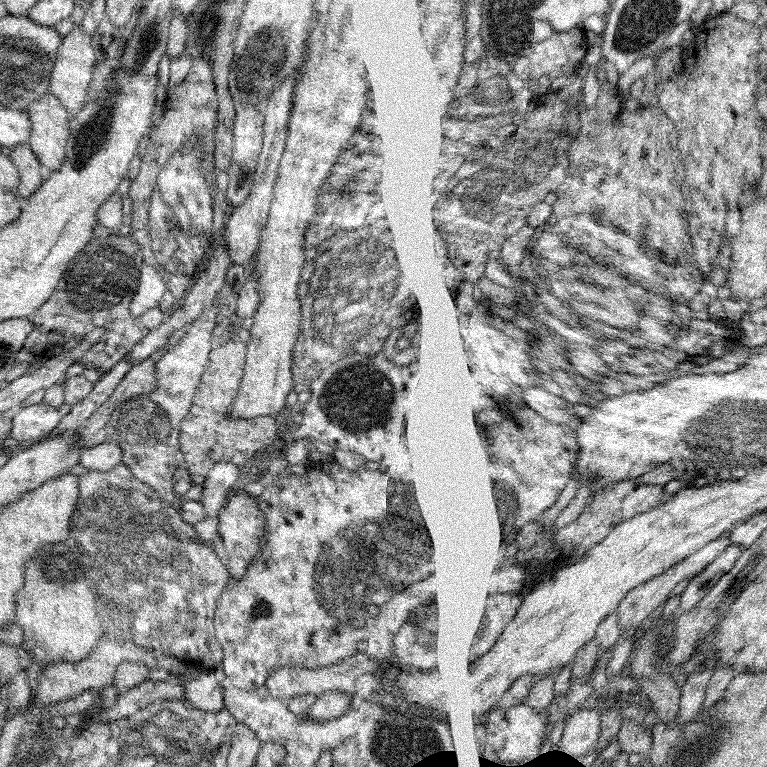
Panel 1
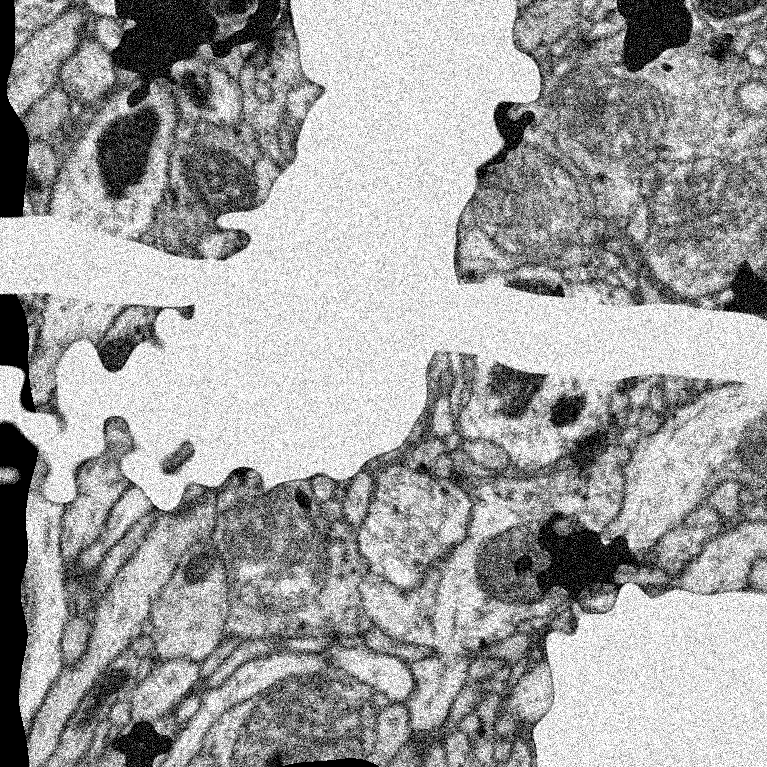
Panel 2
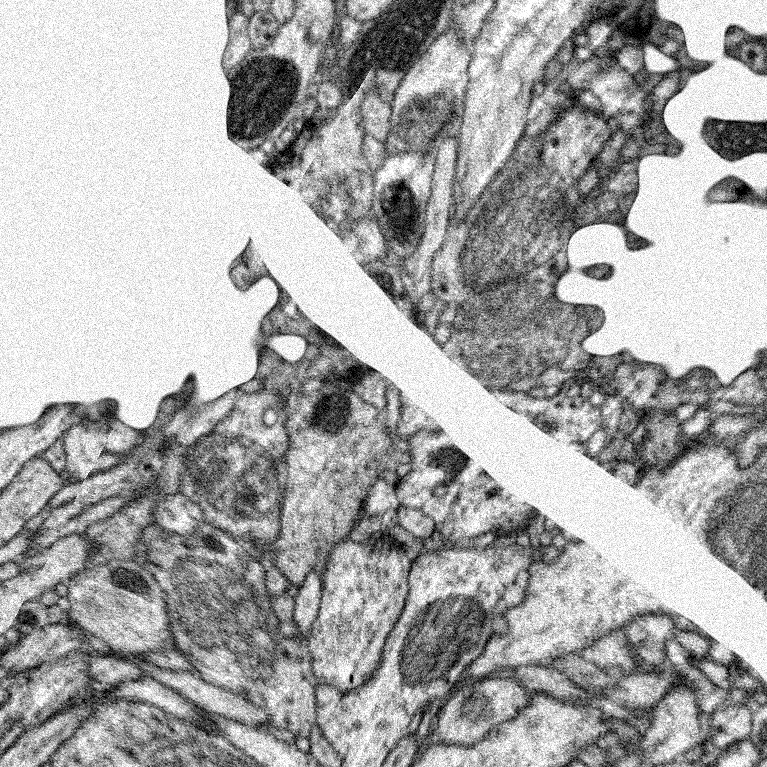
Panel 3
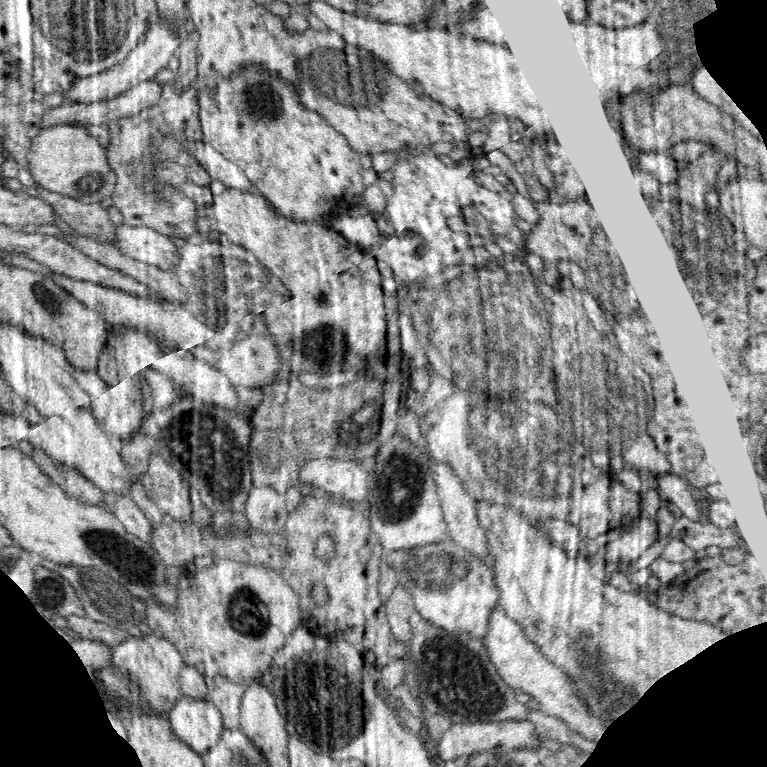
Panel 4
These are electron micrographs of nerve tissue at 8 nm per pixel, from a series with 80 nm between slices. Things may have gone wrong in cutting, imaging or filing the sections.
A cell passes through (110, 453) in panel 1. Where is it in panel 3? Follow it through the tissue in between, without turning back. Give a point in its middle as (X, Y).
(174, 516)

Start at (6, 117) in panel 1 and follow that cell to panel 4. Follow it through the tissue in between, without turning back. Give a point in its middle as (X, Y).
(194, 726)

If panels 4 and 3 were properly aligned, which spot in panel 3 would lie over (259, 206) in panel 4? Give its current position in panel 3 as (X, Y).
(312, 566)

